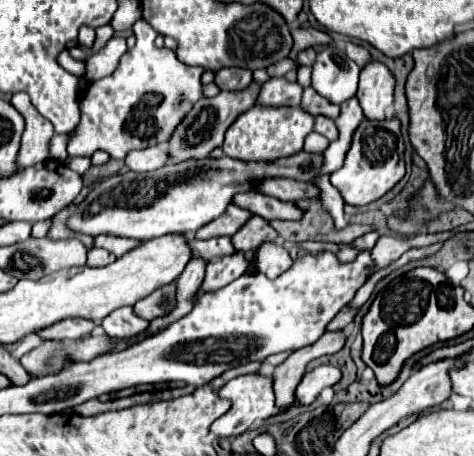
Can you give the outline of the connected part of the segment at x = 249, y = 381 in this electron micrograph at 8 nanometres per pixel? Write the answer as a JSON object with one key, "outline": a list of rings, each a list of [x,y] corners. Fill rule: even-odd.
{"outline":[[[247,374],[247,376],[239,376],[231,382],[227,382],[219,394],[227,400],[233,402],[231,410],[227,414],[223,414],[221,418],[217,418],[213,424],[211,424],[211,432],[215,436],[221,436],[221,438],[235,438],[243,432],[247,432],[251,428],[251,424],[255,420],[267,420],[271,416],[277,416],[283,412],[283,408],[279,408],[275,404],[275,392],[273,392],[273,376],[265,376],[265,374]]]}

